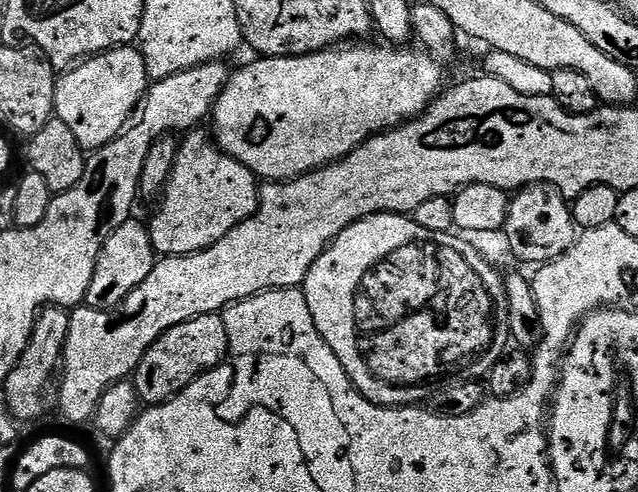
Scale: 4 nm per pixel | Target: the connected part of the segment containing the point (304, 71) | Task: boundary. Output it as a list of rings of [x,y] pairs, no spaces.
[[[346,43],[341,47],[322,49],[318,53],[309,53],[299,57],[259,56],[254,59],[258,61],[248,62],[243,69],[235,68],[230,74],[229,81],[226,82],[224,91],[218,96],[217,103],[214,104],[212,136],[218,148],[235,157],[240,163],[244,163],[253,171],[255,177],[263,182],[294,181],[306,173],[311,173],[314,169],[322,169],[326,165],[331,165],[333,161],[339,161],[341,157],[347,157],[352,151],[356,151],[356,147],[363,145],[368,138],[375,137],[378,133],[384,133],[387,129],[395,129],[404,121],[411,121],[414,117],[419,117],[434,102],[434,98],[443,92],[442,69],[438,66],[441,64],[426,49],[422,47],[416,47],[416,49],[391,47],[386,43],[378,43],[378,46],[366,44],[370,43]]]

